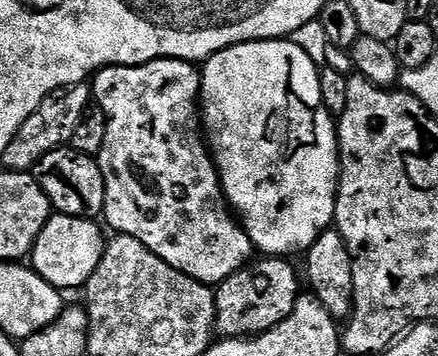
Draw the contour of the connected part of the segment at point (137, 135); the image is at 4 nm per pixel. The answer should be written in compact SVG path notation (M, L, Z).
M151 60L147 64L101 68L95 73L93 100L104 112L104 118L107 121L104 142L97 155L99 169L105 178L105 206L103 207L102 219L107 220L106 227L108 229L111 227L112 233L137 238L137 242L144 244L150 252L157 254L157 258L161 258L169 266L181 270L181 274L208 286L218 286L249 263L253 256L253 245L247 236L247 231L233 215L227 198L223 195L223 186L219 183L219 172L215 169L215 161L205 143L204 133L201 131L201 108L197 103L200 99L200 83L200 69L189 60Z

